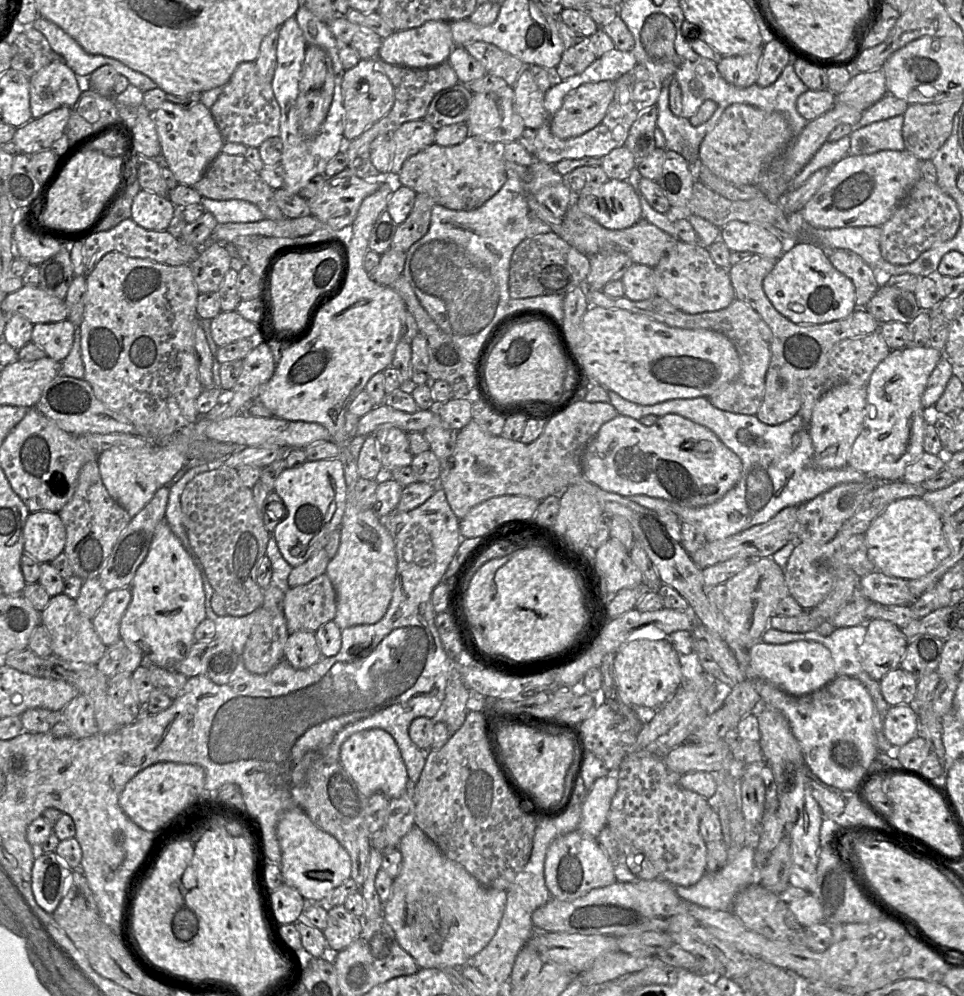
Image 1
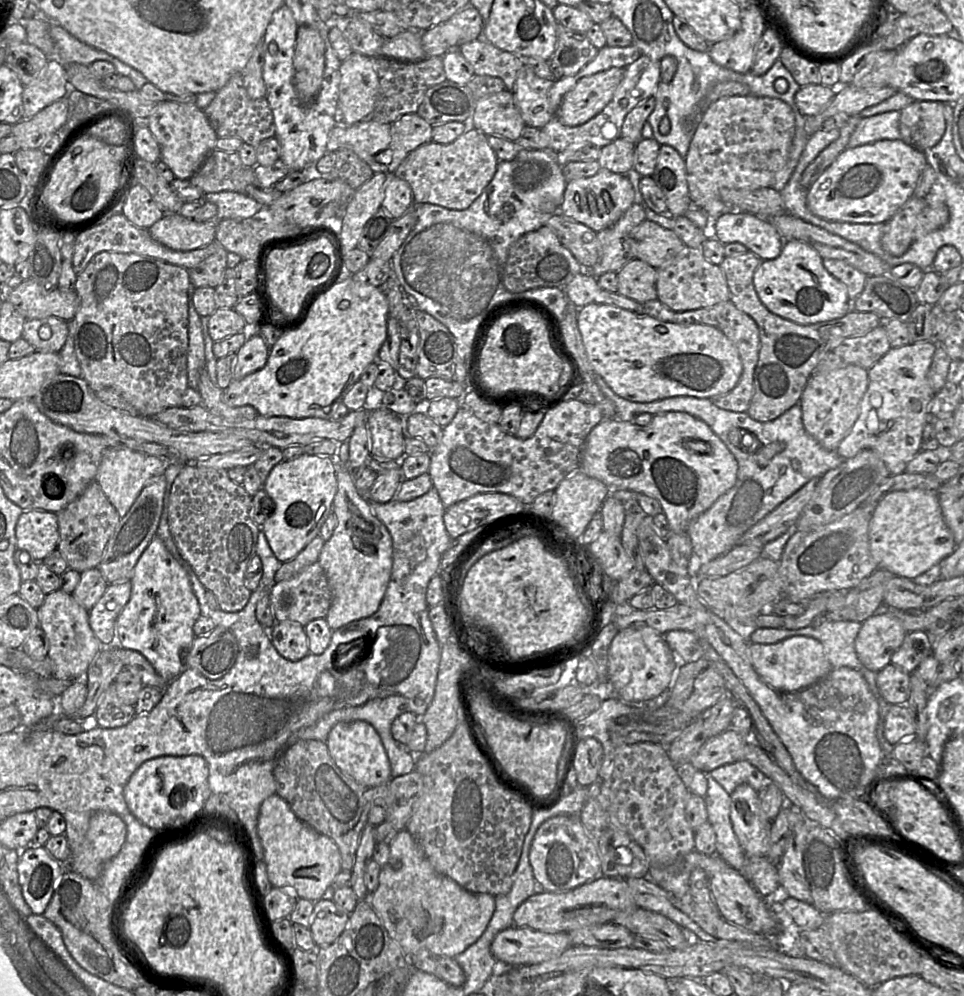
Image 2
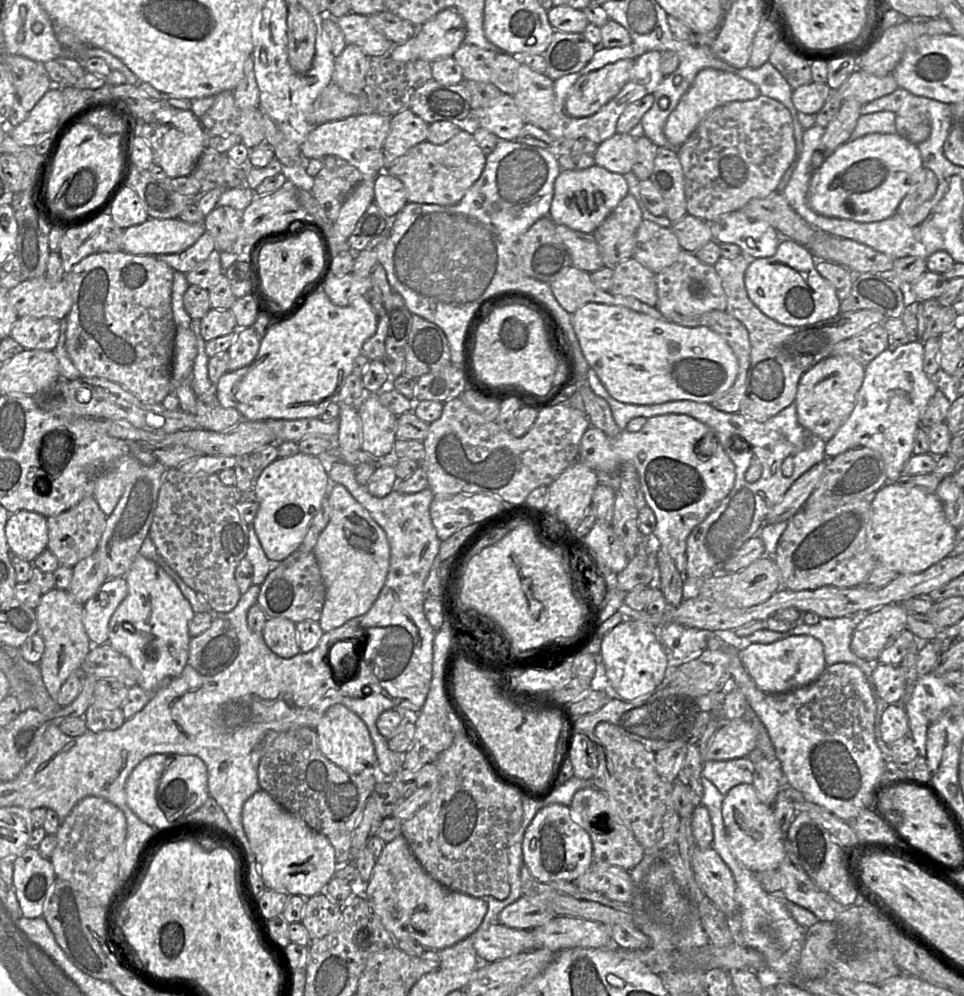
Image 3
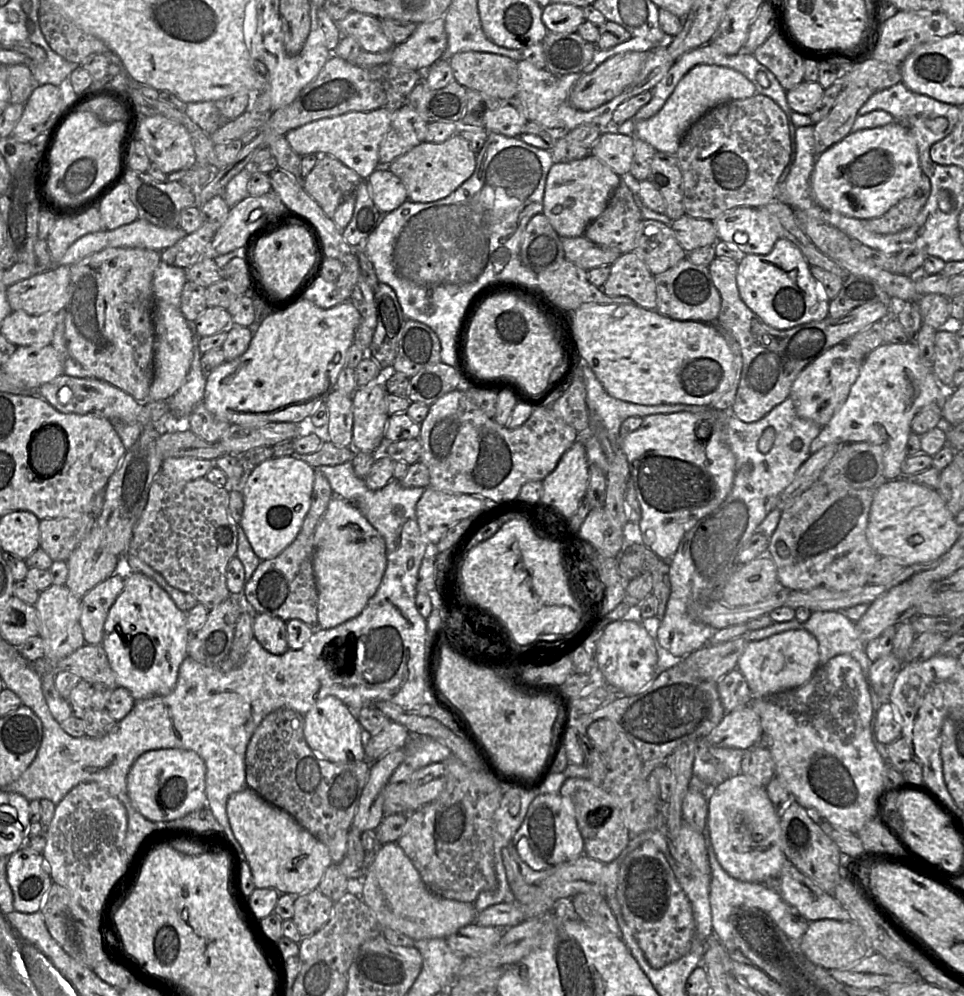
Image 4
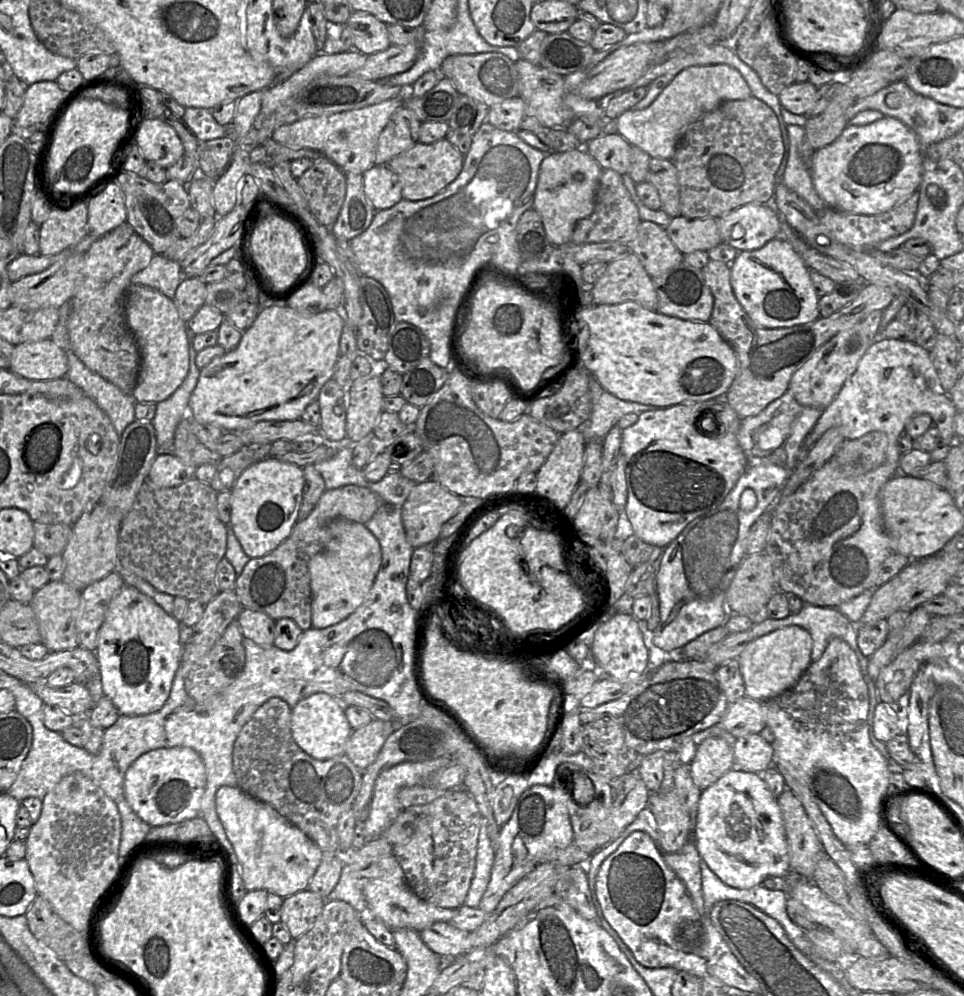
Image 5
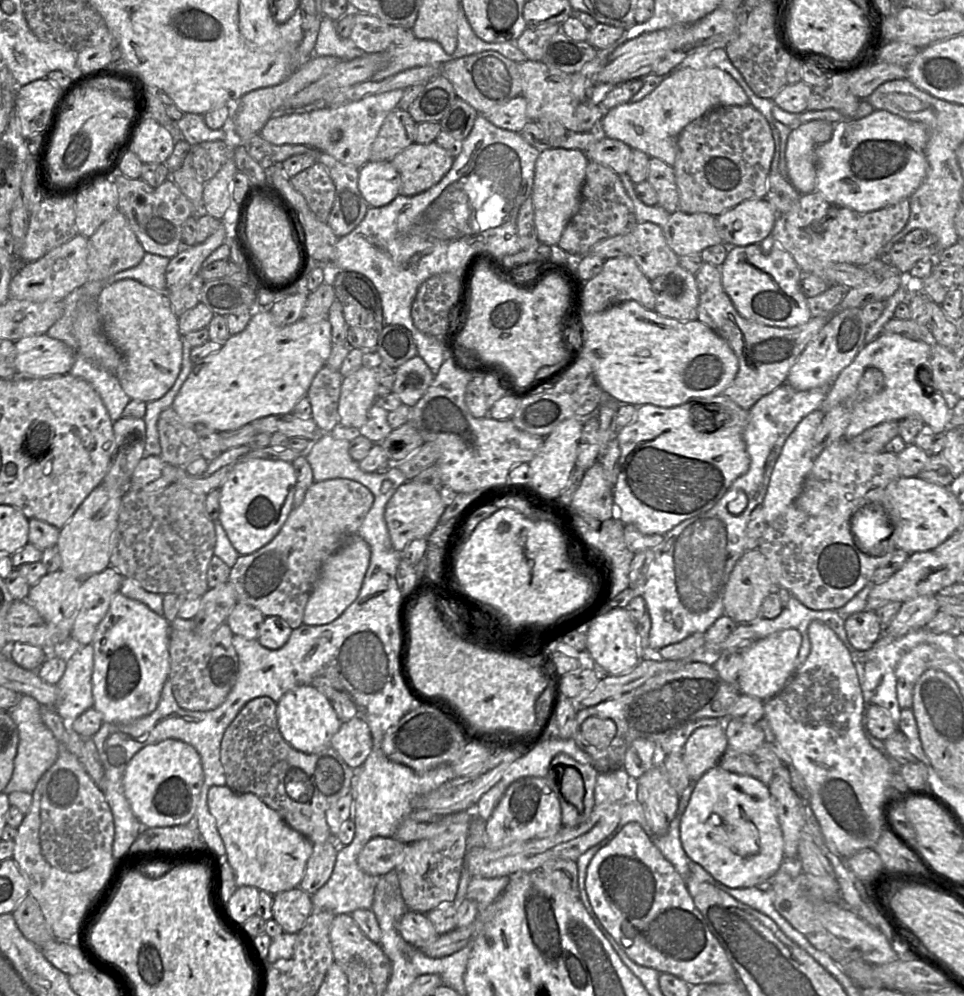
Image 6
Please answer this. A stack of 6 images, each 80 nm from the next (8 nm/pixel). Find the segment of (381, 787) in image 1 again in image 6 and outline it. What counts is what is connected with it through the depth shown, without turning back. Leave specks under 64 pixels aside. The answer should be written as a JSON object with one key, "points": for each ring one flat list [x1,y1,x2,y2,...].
{"points":[[302,685,287,692,277,702,277,724,286,742,304,753,316,753,330,747,332,737,342,722,336,715,331,702,311,685]]}

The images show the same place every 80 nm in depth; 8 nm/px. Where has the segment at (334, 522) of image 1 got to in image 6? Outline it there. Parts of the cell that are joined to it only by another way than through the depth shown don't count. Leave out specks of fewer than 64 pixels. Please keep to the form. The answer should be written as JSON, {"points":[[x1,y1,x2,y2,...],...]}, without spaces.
{"points":[[262,458,242,459,234,465,219,488,219,522,240,555,268,544,294,508,297,477,291,463]]}

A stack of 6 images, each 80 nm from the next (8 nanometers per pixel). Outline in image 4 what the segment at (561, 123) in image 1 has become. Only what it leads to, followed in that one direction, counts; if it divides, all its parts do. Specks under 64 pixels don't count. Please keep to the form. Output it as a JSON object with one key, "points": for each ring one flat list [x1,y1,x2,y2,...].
{"points":[[627,51,608,58,575,82,568,102,581,111,590,111,609,102,634,81,647,53]]}

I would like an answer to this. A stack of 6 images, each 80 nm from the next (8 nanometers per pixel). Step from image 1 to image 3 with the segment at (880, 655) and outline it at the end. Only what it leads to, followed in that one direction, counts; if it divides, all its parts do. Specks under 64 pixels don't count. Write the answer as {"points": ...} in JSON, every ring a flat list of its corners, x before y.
{"points":[[888,604,876,609,869,610,868,614,858,623,851,640,851,650,859,658,870,662,879,663,880,653,888,647,897,636,906,629,908,612,900,604]]}

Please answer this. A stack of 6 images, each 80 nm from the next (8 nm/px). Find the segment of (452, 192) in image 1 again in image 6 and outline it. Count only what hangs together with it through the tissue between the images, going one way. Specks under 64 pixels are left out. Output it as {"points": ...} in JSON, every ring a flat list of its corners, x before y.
{"points":[[435,142,412,143,391,163,400,175,400,194,414,196,439,183,450,171,454,157]]}

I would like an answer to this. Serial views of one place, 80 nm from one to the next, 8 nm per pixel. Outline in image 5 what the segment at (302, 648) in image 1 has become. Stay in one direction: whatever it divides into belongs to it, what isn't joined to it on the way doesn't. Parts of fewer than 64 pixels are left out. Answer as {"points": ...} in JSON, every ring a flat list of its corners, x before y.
{"points":[[243,608,236,621,243,636,264,647,274,646,275,621,265,613]]}

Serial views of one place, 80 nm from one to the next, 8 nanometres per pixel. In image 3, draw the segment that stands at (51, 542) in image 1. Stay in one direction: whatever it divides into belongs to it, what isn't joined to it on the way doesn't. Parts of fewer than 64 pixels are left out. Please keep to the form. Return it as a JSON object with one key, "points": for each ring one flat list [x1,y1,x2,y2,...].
{"points":[[26,510,11,514,5,525,9,550,32,563,47,549,47,518]]}

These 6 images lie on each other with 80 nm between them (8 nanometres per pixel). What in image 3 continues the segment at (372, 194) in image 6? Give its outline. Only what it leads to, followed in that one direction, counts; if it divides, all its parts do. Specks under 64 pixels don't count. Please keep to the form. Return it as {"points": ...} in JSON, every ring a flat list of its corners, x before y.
{"points":[[379,173,374,178,374,203,388,218,394,218,408,203,405,185,393,175]]}

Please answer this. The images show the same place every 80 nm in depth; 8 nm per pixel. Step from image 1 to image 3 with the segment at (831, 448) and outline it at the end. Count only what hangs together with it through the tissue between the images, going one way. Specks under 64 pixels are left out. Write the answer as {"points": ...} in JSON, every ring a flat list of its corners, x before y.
{"points":[[835,355,807,370,799,380,794,401,800,425,825,442,830,440,853,411,864,373,865,366,854,358]]}

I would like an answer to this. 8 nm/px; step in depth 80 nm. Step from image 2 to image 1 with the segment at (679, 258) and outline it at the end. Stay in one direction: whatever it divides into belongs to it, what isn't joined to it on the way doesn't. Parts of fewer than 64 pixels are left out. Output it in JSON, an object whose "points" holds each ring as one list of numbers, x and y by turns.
{"points":[[678,240,653,269,655,295,683,312,697,314,717,311,728,307,735,300,728,270,717,265,708,249,699,242]]}

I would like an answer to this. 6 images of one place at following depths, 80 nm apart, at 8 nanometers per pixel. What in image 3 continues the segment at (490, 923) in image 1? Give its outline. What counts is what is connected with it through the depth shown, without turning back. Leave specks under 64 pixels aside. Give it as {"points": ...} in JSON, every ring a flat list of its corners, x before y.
{"points":[[401,834,386,843,376,859,365,900,395,941,407,938,419,942,426,950,441,950,471,936,480,927,487,902,452,891,432,878,412,853]]}

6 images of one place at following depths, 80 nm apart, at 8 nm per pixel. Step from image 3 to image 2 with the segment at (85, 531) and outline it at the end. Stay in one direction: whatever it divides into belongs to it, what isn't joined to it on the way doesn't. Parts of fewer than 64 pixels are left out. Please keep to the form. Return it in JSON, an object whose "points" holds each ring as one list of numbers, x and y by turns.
{"points":[[93,481,73,502,57,513,59,551,67,563,68,569,79,573,98,567,106,545,121,517,110,503,101,487]]}

